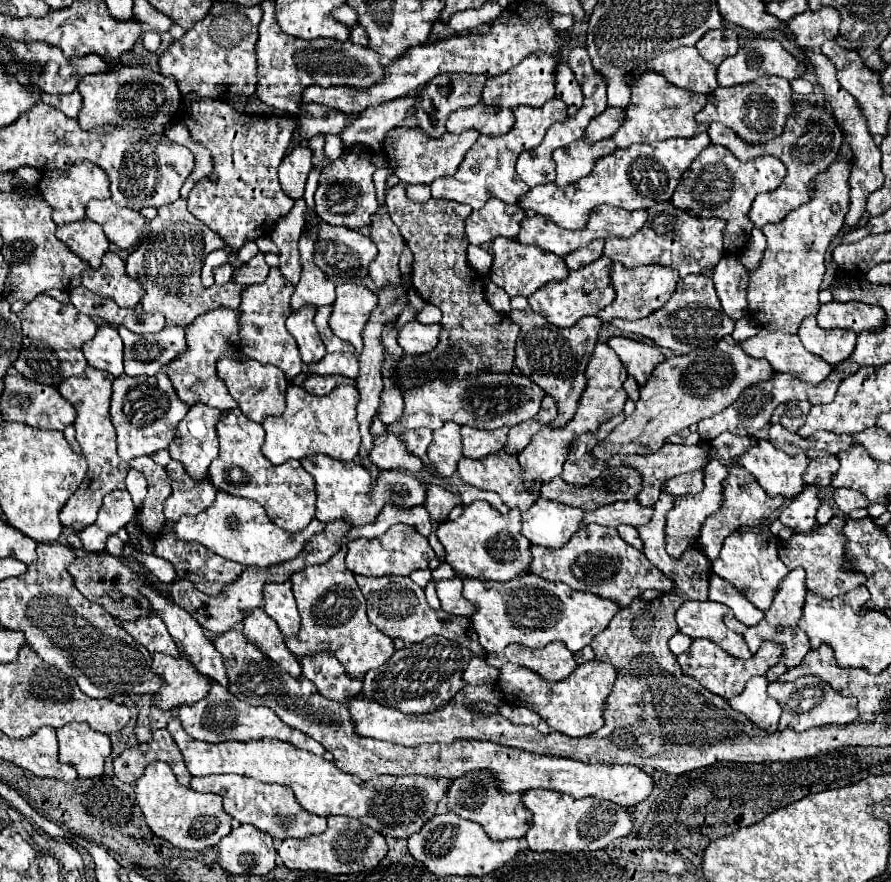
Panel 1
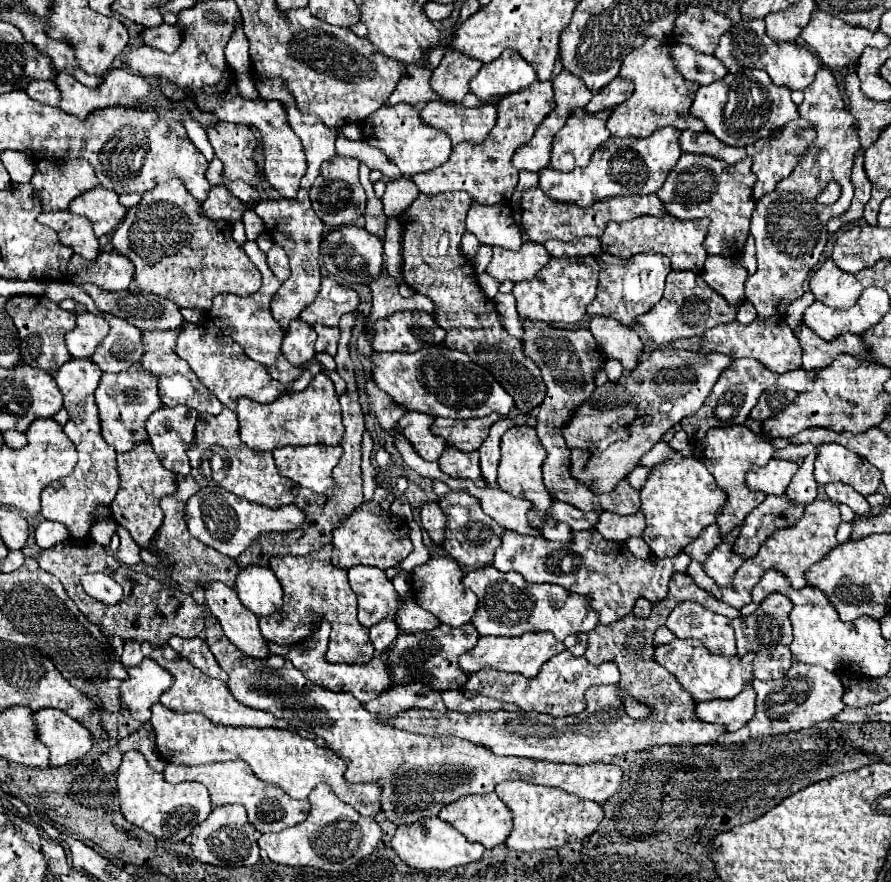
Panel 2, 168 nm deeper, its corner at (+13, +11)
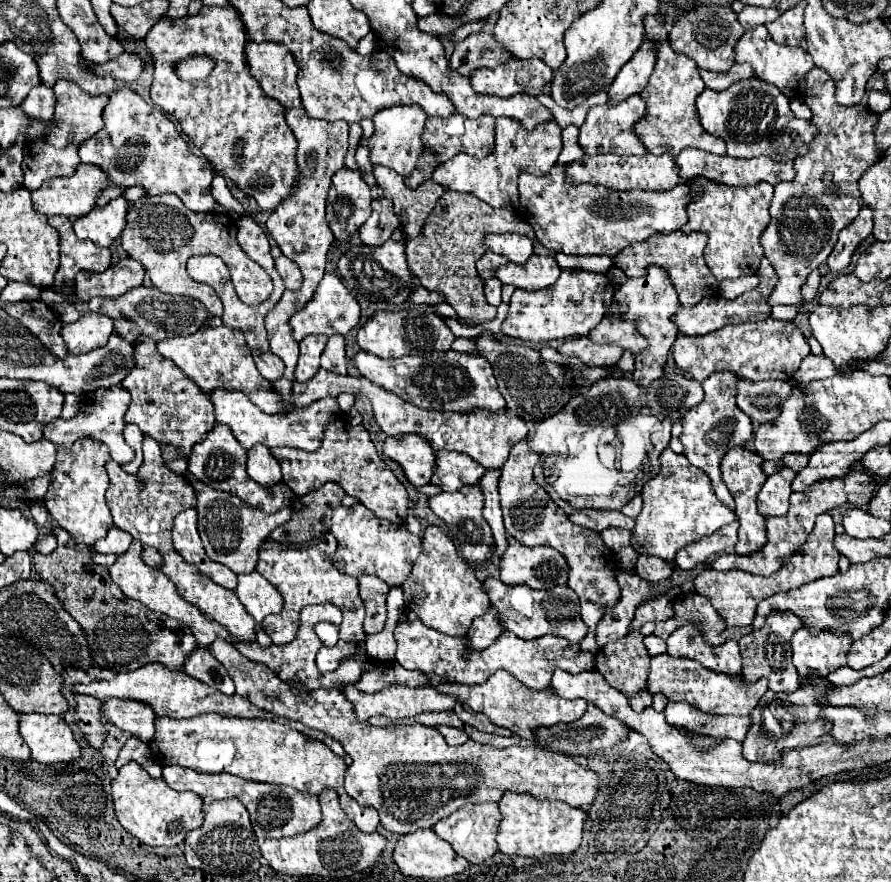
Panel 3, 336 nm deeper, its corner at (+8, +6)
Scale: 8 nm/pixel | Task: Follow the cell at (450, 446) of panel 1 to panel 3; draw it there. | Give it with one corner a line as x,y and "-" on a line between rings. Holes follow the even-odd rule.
407,433
405,437
387,437
383,453
403,467
405,477
413,485
419,487
431,481
435,469
435,451
425,437
413,433

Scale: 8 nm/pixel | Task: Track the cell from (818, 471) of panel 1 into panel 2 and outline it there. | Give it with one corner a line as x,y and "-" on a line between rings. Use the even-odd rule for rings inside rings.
788,444
786,448
782,450
776,450
772,458
780,458
780,460
790,460
790,462
796,462
796,464
802,464
802,460
814,452
816,448
812,444

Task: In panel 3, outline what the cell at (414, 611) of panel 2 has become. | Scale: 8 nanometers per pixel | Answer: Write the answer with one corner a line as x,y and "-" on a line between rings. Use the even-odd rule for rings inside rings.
405,611
399,617
397,629
395,629
395,641
397,641
395,661
399,665
403,665
405,669
419,669
423,673
435,673
437,677
443,677
447,683
457,683
457,685
479,685
479,683
485,683
485,679
493,675
495,671
505,669
529,689
541,691
549,687
549,681
555,669
565,669
567,673
583,673
595,667
593,653
583,653
579,645
573,645
553,635
525,641
525,639
519,639
515,633
503,633
501,637
497,637
497,641
491,647
483,651
467,653
466,636
443,635
441,631
427,627
417,617
417,613
409,613
409,611

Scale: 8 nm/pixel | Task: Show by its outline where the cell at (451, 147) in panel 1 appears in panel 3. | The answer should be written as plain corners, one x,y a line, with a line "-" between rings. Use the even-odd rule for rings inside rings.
393,105
389,109
381,109
381,113
373,117
373,123
375,131
367,141
367,147
371,149
371,163
385,165
399,175
409,177
409,173
417,169
417,159
425,151
425,145
421,141
421,133
425,127
425,111
419,105

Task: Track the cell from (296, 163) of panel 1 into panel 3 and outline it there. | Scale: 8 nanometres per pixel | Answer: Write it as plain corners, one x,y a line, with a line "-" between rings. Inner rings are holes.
203,7
197,15
193,17
183,17
183,19
169,19
163,17
153,29
147,33
143,39
145,47
151,51
153,57
153,83
151,83
151,99
159,109
169,113
173,119
179,121
181,129
191,137
191,141
199,147
199,151
211,161
215,173
225,173
231,177
247,195
255,197
261,209
275,209
289,193
293,193
293,185
297,183
297,177
301,171
297,169
297,141
285,121
285,111
281,109
281,103
269,95
265,95
255,81
255,77
249,73
249,67
245,65
245,31
243,23
237,17
233,9
223,9
223,7
-
189,55
209,55
215,59
215,69
207,77
207,81
181,81
173,73
173,65
-
237,139
245,141
243,149
243,159
241,167
239,163
233,161
233,143

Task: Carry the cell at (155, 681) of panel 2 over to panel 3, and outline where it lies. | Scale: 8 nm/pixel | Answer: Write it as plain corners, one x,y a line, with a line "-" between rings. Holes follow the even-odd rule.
115,697
107,699
101,711
107,721
133,733
141,741
149,741
155,733
155,713
147,705
141,705
141,701
121,701

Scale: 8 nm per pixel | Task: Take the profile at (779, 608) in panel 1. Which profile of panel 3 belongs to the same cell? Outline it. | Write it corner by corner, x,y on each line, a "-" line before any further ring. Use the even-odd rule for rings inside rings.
777,611
771,613
761,629
751,631
749,635
739,639
741,655
743,655
743,677
745,681
757,681
765,677
769,681
769,689
775,693
781,691
795,691
799,685
799,673
793,669
793,659
789,653
791,637
801,627
801,619
795,613
789,611

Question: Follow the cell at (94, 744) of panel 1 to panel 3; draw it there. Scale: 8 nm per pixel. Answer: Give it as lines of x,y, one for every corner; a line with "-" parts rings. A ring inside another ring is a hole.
21,715
21,737
31,749
31,757
43,765
71,763
81,757
73,729
57,715

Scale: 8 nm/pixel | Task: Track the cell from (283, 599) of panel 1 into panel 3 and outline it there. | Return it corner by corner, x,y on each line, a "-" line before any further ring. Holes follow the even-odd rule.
253,571
247,575
239,575
239,585
235,589
243,607
253,615
257,623
261,623
271,613
281,613
283,597
275,585
271,585
261,573

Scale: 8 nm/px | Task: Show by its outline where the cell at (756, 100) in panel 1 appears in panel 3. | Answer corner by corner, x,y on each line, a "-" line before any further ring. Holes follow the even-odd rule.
757,77
739,81
727,91
705,89
697,97
697,113
703,129
727,143
727,155
743,159
767,155
777,163
795,161
809,151
809,143
817,131
811,121
793,115
789,99
775,85

